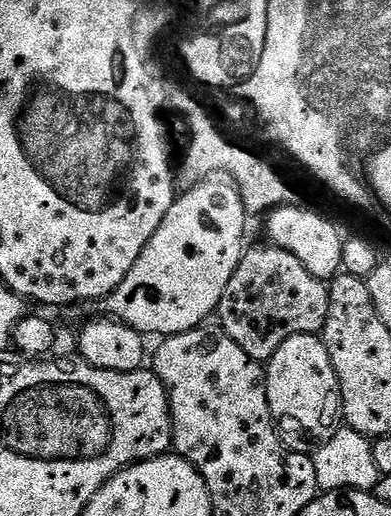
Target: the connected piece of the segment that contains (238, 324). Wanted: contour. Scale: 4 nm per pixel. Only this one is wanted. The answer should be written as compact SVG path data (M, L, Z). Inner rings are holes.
M274 243L248 248L233 271L233 279L221 295L217 310L218 324L255 361L266 363L293 335L322 334L329 315L328 282L317 279L297 255Z

